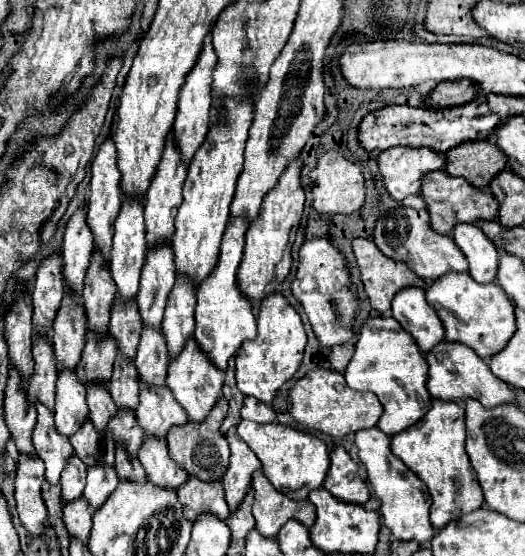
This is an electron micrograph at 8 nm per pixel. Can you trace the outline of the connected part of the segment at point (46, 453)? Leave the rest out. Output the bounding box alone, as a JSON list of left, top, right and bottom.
[33,404,73,484]

